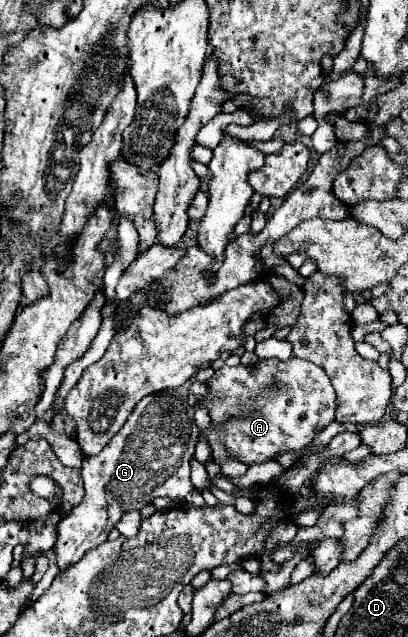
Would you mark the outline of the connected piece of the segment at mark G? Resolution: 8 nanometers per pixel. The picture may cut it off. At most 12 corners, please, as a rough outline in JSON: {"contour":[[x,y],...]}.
{"contour":[[193,381],[141,399],[83,459],[85,497],[57,523],[59,573],[125,511],[193,491]]}

